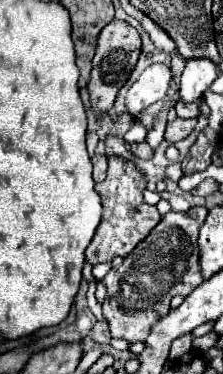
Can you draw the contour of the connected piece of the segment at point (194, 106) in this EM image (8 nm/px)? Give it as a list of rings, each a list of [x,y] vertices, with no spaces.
[[[198,100],[198,102],[192,102],[192,104],[186,104],[186,102],[178,102],[174,108],[176,108],[176,114],[180,116],[180,118],[194,118],[194,116],[198,116],[198,104],[200,104],[202,100]]]

